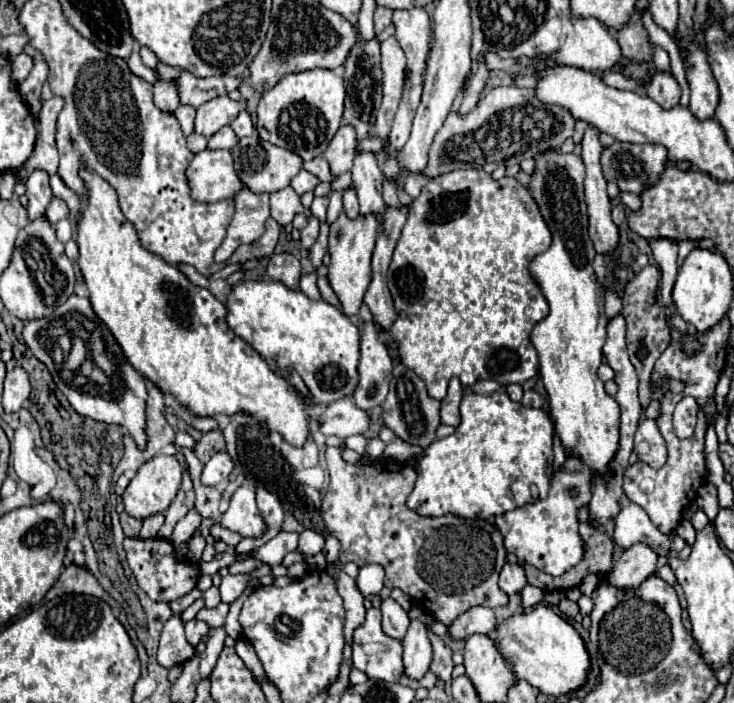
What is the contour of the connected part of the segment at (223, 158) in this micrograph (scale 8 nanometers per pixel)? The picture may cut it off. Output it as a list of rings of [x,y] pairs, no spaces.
[[[203,150],[197,152],[187,166],[187,178],[191,198],[197,202],[219,202],[233,198],[243,182],[233,168],[233,156],[229,150]]]

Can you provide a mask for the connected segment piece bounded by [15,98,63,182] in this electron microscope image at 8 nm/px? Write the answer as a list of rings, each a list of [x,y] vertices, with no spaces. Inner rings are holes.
[[[51,98],[43,102],[41,112],[37,114],[37,142],[33,156],[15,172],[17,182],[25,182],[33,170],[45,170],[49,176],[57,172],[59,154],[55,148],[55,122],[57,114],[61,112],[63,98]]]

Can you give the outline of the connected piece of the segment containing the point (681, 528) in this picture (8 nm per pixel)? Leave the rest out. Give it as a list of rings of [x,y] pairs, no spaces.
[[[682,520],[677,528],[676,535],[683,538],[687,544],[693,545],[696,540],[696,531],[689,520]]]

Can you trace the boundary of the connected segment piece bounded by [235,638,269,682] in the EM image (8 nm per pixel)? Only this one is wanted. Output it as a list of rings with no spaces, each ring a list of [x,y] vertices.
[[[239,638],[239,640],[237,640],[235,650],[237,650],[237,654],[241,656],[241,660],[245,662],[245,666],[253,672],[253,676],[255,676],[257,680],[267,680],[267,682],[269,682],[269,678],[267,678],[267,674],[265,674],[265,670],[263,670],[263,666],[261,666],[261,660],[257,658],[253,646],[249,646],[249,642],[245,642],[245,638]]]

